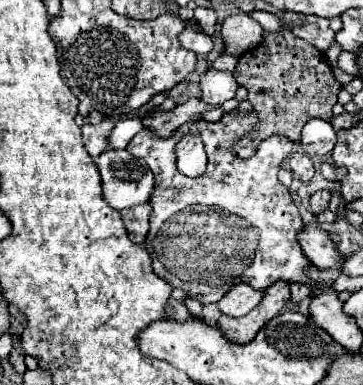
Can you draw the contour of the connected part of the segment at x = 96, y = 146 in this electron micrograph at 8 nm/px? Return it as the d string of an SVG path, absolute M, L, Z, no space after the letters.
M103 118L99 124L83 124L81 134L83 134L83 144L87 152L95 158L101 152L107 150L107 132L113 126L111 118Z

